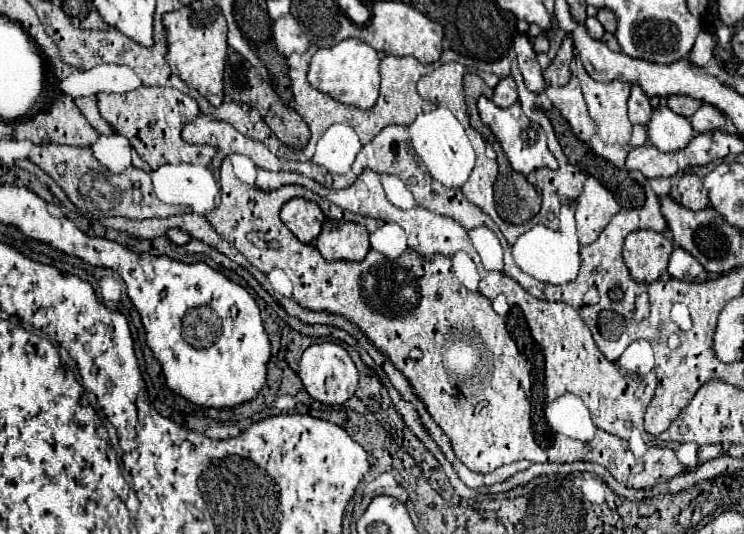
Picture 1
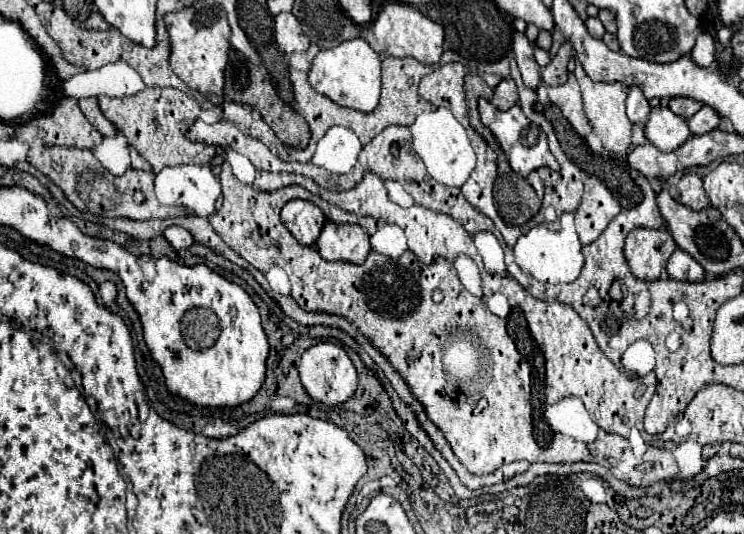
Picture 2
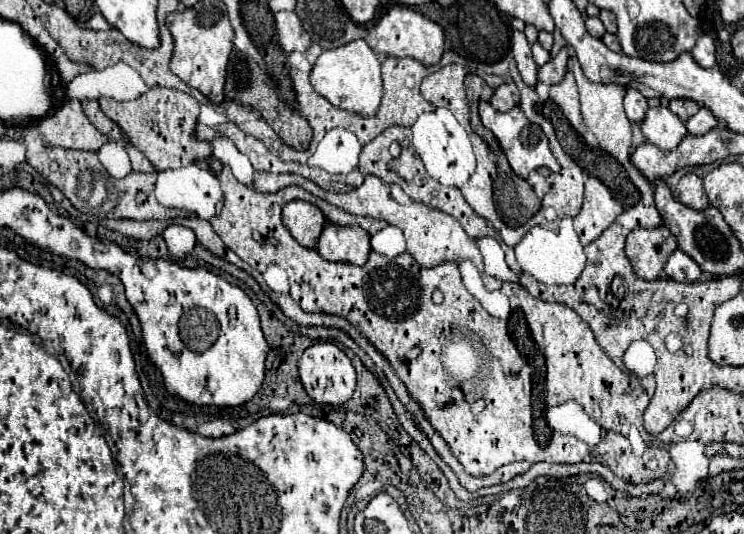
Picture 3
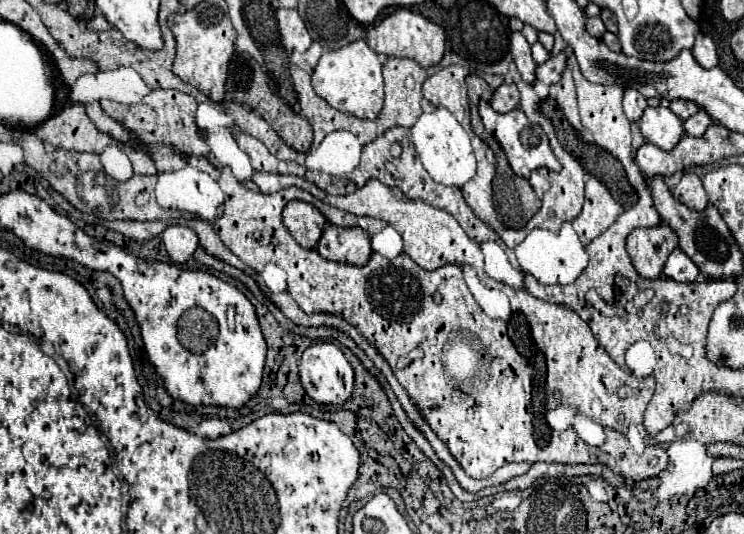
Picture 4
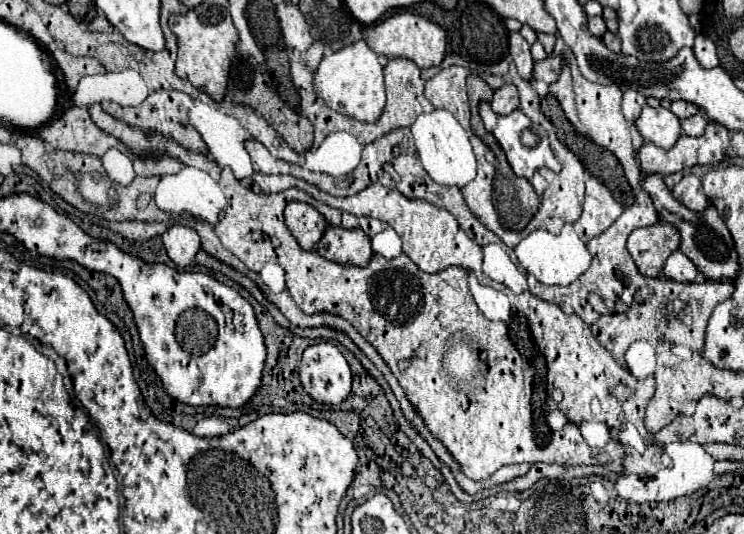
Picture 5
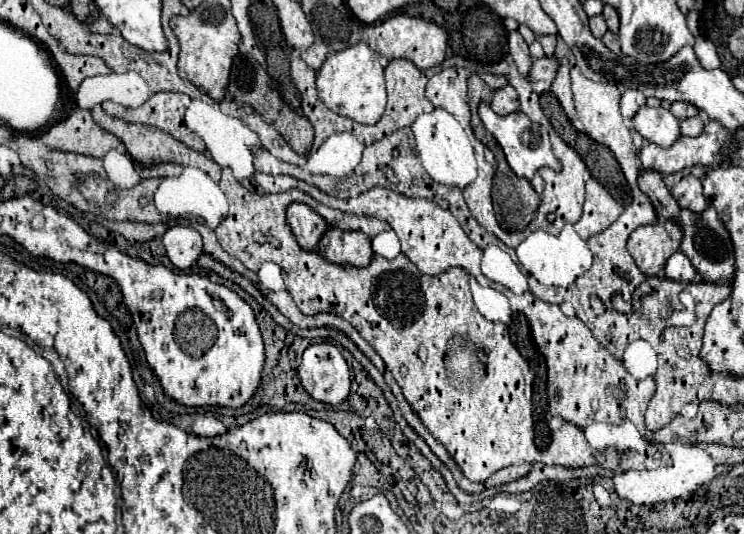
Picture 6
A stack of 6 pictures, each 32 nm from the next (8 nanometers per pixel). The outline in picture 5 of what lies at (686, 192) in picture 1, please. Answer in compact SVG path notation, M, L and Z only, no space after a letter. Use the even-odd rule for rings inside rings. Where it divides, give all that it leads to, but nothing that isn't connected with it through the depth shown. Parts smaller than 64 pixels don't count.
M686 174L686 176L672 188L672 194L674 194L674 198L676 198L682 206L690 208L692 212L702 212L702 210L708 206L708 200L706 200L706 196L704 196L704 192L702 192L702 182L700 182L700 178L696 178L694 174Z

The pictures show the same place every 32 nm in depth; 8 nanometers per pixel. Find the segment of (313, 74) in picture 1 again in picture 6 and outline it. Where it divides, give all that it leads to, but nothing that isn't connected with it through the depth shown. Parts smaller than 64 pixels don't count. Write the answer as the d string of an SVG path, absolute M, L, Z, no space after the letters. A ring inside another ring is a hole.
M364 42L332 54L316 74L316 88L322 102L338 116L352 118L360 124L376 124L386 108L384 68L380 56Z

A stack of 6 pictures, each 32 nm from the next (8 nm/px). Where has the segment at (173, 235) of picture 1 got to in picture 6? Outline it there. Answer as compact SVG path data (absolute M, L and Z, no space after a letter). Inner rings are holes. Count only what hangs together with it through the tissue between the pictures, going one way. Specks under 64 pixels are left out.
M172 226L164 234L164 248L178 270L188 270L202 256L202 236L190 226Z

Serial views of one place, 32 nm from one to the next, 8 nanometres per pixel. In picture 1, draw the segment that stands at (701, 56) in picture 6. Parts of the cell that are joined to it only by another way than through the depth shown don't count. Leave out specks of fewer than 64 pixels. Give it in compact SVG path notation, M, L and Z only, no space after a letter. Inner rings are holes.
M700 32L698 34L698 38L696 38L696 44L694 44L694 48L692 48L692 52L690 52L690 62L694 64L694 66L706 66L712 58L714 58L714 38L708 34L708 32Z

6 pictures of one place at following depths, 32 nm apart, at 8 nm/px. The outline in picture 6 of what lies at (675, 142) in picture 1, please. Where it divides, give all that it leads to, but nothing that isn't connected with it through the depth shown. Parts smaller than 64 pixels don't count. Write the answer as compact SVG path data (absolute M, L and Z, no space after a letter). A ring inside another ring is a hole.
M642 106L632 118L634 130L638 130L644 140L654 142L658 146L670 146L680 136L678 124L678 118L662 106Z

